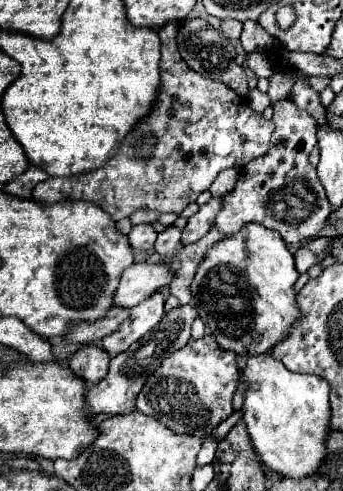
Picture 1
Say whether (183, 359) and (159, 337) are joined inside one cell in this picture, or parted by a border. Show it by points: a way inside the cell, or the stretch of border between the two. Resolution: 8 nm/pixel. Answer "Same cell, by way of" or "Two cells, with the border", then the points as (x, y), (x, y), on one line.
Two cells, with the border (136, 410), (137, 397), (147, 379), (171, 353), (182, 349), (191, 338)

